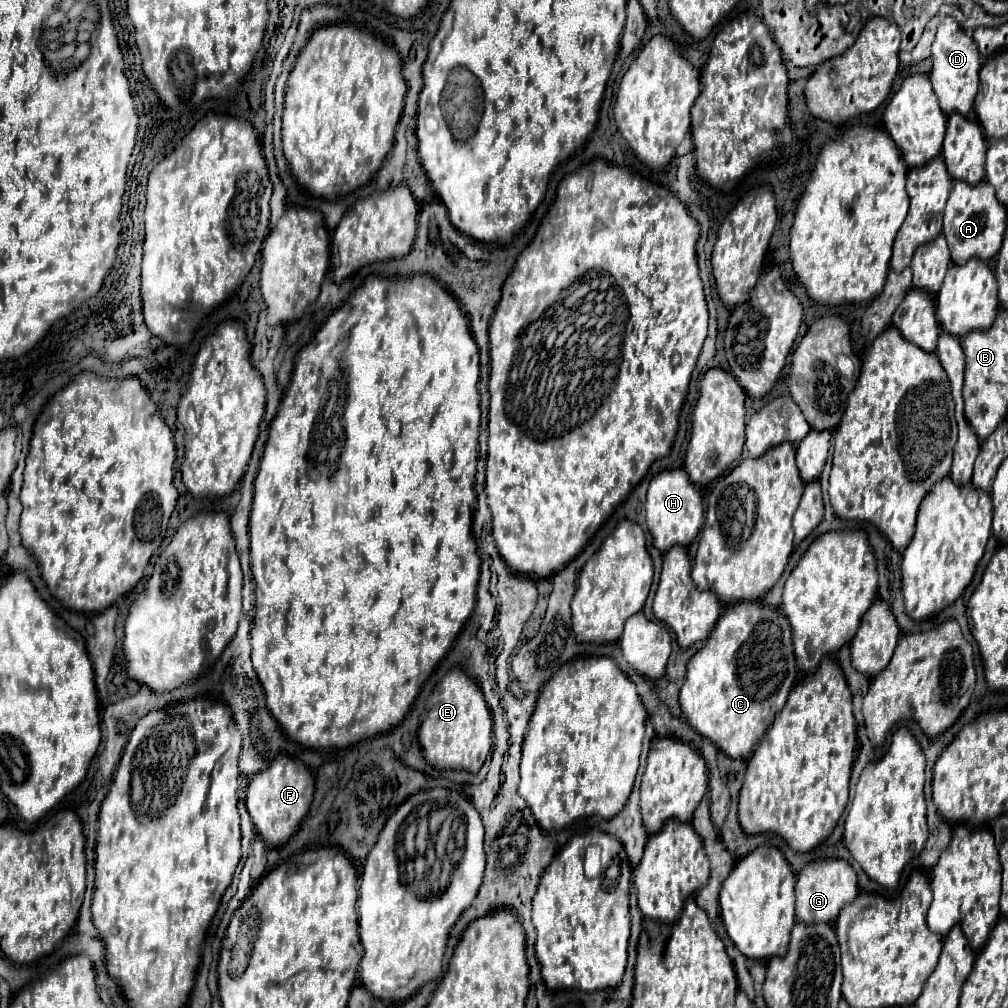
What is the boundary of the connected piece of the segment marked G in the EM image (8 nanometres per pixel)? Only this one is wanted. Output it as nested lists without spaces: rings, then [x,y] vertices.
[[[819,859],[803,867],[795,885],[797,895],[797,921],[805,925],[833,923],[839,911],[859,895],[857,875],[853,867],[843,859]]]

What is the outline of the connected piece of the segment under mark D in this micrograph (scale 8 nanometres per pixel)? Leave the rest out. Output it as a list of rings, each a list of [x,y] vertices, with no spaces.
[[[945,17],[945,21],[937,29],[937,37],[933,43],[933,69],[929,73],[943,113],[959,113],[967,117],[973,111],[973,101],[979,91],[979,71],[981,53],[975,47],[973,37],[953,17]]]

